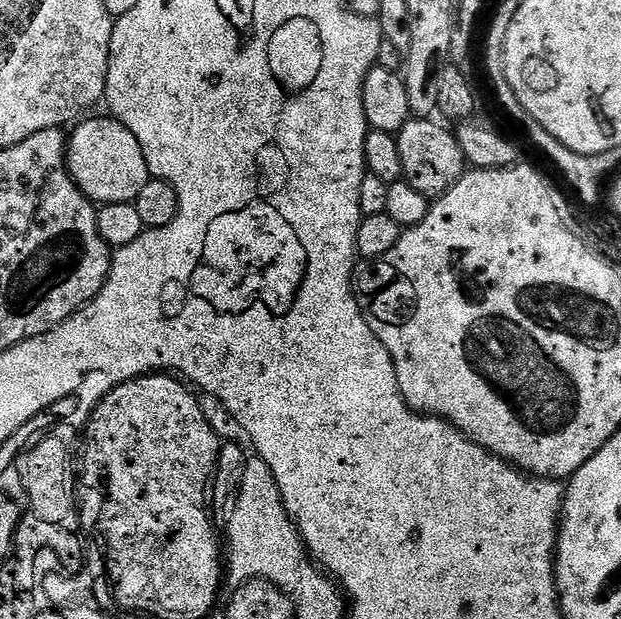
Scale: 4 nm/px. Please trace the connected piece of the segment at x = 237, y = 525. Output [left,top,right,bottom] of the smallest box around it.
[226,456,311,596]

